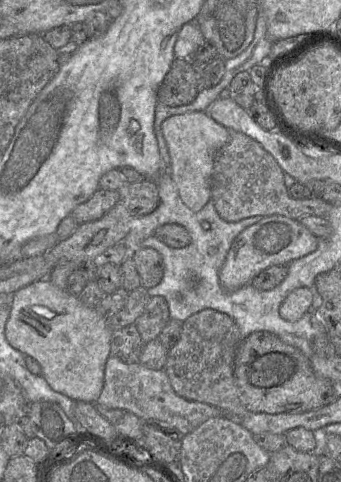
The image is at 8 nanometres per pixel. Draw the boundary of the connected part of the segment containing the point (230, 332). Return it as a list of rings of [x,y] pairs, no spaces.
[[[205,309],[182,323],[177,344],[167,352],[164,367],[173,390],[184,399],[206,403],[242,418],[249,411],[244,407],[237,388],[233,366],[242,335],[235,321],[226,314]]]

